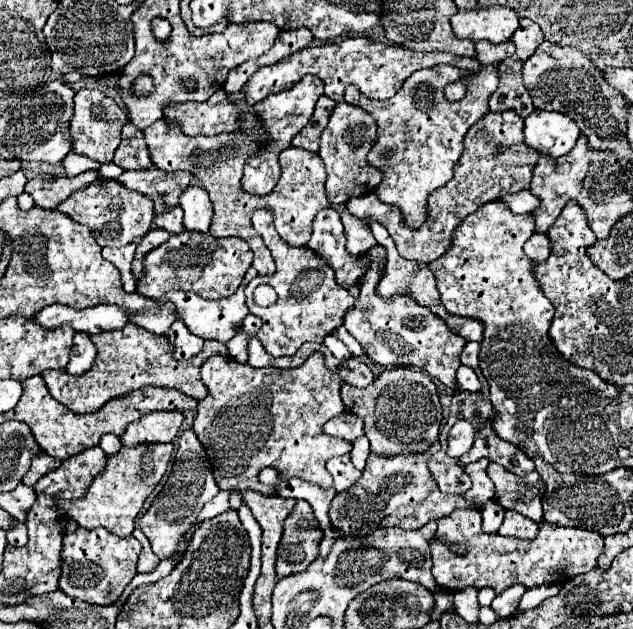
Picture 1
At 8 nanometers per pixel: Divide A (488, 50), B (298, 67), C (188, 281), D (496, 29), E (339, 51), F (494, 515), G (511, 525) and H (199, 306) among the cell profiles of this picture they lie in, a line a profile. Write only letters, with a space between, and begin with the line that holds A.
A
B E
C
D
F
G
H

